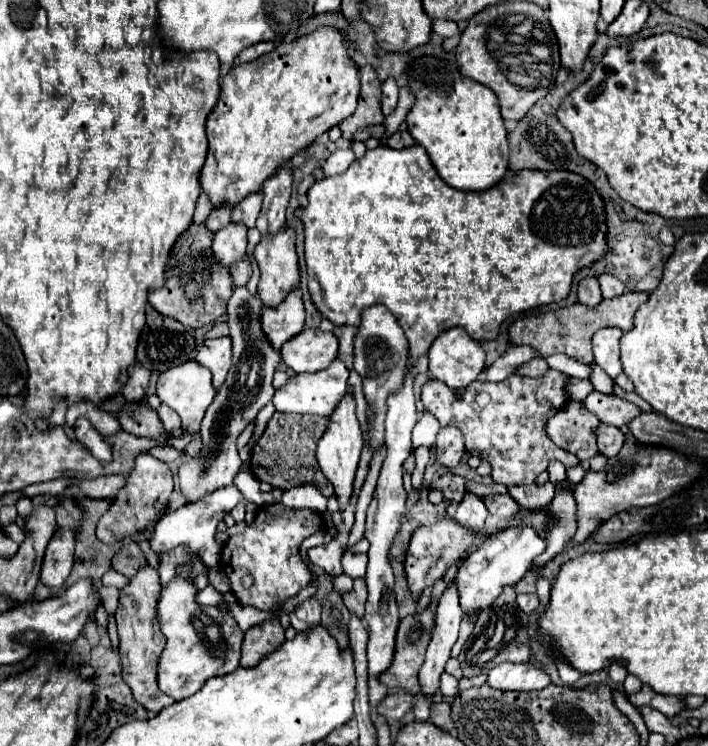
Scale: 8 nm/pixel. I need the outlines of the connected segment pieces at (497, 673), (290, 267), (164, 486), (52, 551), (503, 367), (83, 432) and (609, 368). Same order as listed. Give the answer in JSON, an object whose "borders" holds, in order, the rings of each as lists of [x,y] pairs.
{"borders":[[[[502,663],[488,673],[488,685],[498,691],[534,691],[550,685],[550,677],[530,663]]],[[[282,229],[274,237],[262,237],[256,245],[254,257],[262,271],[258,297],[264,307],[278,307],[300,283],[294,239],[296,237],[292,229]]],[[[138,455],[136,467],[128,477],[126,487],[116,495],[116,501],[110,505],[108,513],[104,513],[98,523],[98,529],[96,529],[98,539],[106,545],[114,545],[122,541],[124,537],[130,537],[130,535],[136,535],[148,529],[152,523],[156,523],[166,513],[172,485],[174,485],[172,471],[168,469],[166,463],[154,459],[152,455]]],[[[62,529],[52,535],[52,539],[46,547],[40,581],[50,591],[60,589],[70,575],[72,563],[74,563],[74,531]]],[[[510,345],[488,369],[488,381],[504,381],[506,377],[514,375],[516,369],[532,359],[538,359],[542,357],[536,349],[530,349],[530,347],[522,347],[522,345]]],[[[82,417],[76,427],[76,439],[90,449],[94,457],[100,461],[112,461],[112,449],[106,445],[104,435],[90,423],[88,417]]],[[[600,329],[594,337],[592,337],[592,345],[594,345],[594,357],[596,357],[596,365],[600,365],[612,379],[616,379],[622,373],[622,365],[620,365],[620,347],[618,341],[622,337],[622,329]]]]}

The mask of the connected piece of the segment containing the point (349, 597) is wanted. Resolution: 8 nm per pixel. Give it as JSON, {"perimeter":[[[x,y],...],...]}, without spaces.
{"perimeter":[[[356,579],[352,591],[344,593],[344,603],[346,603],[346,607],[348,607],[358,619],[364,617],[366,595],[368,595],[368,593],[366,593],[366,581],[364,581],[364,579]]]}

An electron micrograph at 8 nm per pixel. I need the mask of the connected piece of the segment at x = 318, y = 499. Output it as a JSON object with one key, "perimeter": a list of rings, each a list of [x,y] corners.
{"perimeter":[[[300,485],[300,487],[284,491],[282,505],[292,507],[292,509],[314,509],[314,511],[324,513],[326,497],[314,485]]]}

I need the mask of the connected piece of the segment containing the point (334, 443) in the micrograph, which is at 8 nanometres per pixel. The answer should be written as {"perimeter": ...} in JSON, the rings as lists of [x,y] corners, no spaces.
{"perimeter":[[[348,389],[344,401],[330,415],[328,429],[322,435],[322,439],[318,443],[318,453],[316,453],[322,473],[328,477],[328,481],[334,487],[334,495],[338,499],[340,511],[344,511],[346,505],[350,503],[350,497],[354,491],[354,477],[356,477],[356,469],[358,469],[358,461],[360,461],[360,451],[362,451],[362,431],[360,431],[360,425],[356,419],[356,401],[352,397],[352,389]]]}

